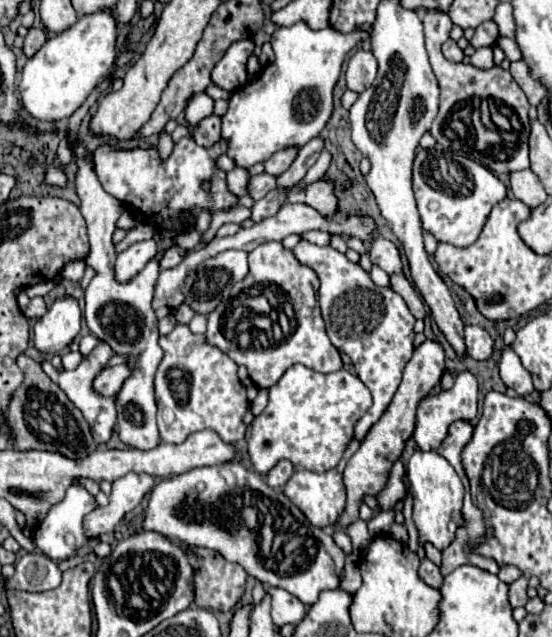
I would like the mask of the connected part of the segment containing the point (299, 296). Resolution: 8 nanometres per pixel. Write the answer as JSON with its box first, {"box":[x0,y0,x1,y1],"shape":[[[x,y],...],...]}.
{"box":[206,242,342,388],"shape":[[[270,242],[270,244],[260,244],[258,248],[254,248],[248,256],[250,262],[250,272],[248,276],[240,282],[240,290],[250,288],[254,284],[274,284],[278,286],[288,302],[294,308],[294,322],[292,328],[294,330],[288,340],[282,340],[282,344],[278,344],[276,348],[264,348],[260,352],[252,350],[252,348],[240,348],[236,340],[230,340],[230,334],[224,334],[224,302],[210,314],[210,322],[208,322],[208,330],[206,330],[206,342],[224,350],[224,354],[228,354],[236,364],[246,366],[248,368],[248,376],[252,378],[252,382],[258,388],[272,388],[280,376],[292,366],[292,364],[304,364],[316,372],[336,372],[342,368],[342,360],[340,354],[336,350],[336,346],[330,342],[328,334],[326,334],[326,326],[320,314],[320,302],[318,302],[318,288],[320,288],[320,280],[318,274],[302,264],[300,260],[296,260],[294,252],[284,248],[282,242]]]}

